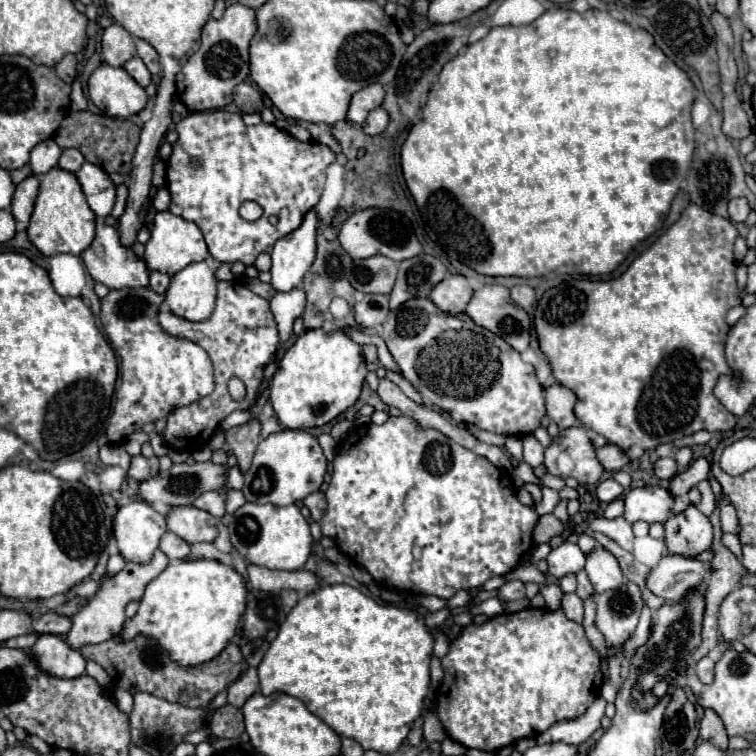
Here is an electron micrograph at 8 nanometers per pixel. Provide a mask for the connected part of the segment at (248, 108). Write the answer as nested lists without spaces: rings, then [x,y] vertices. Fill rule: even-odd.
[[[240,83],[234,89],[234,103],[242,113],[260,113],[264,109],[260,91],[250,83]]]

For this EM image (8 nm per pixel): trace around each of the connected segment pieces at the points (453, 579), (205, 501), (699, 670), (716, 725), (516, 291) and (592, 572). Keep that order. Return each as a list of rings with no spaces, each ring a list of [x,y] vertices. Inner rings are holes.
[[[404,415],[388,417],[388,421],[384,425],[368,423],[368,425],[356,427],[340,443],[340,449],[338,449],[334,461],[332,461],[332,479],[330,479],[330,485],[326,489],[326,501],[328,501],[328,507],[326,507],[324,517],[320,519],[322,535],[334,539],[336,547],[344,555],[354,559],[362,567],[366,567],[366,571],[376,579],[376,583],[380,583],[382,587],[388,587],[388,589],[408,589],[408,591],[414,591],[414,593],[438,595],[438,597],[450,599],[460,589],[480,587],[490,577],[508,573],[510,569],[514,569],[520,563],[520,559],[528,553],[528,547],[532,545],[530,541],[526,541],[526,549],[524,549],[524,533],[522,533],[522,527],[520,527],[524,505],[518,501],[512,485],[508,485],[502,471],[498,467],[494,467],[490,461],[486,461],[484,457],[480,457],[480,455],[472,453],[470,449],[454,443],[452,439],[444,437],[440,431],[436,431],[436,429],[418,429],[416,421],[412,421],[410,417],[404,417]]]
[[[208,491],[208,493],[200,495],[200,497],[194,501],[194,505],[196,505],[198,509],[208,511],[208,513],[210,513],[210,515],[214,515],[216,519],[222,519],[222,517],[224,517],[224,513],[226,513],[224,497],[222,497],[220,493],[216,493],[216,491]]]
[[[708,657],[698,661],[696,663],[696,675],[702,683],[712,683],[714,681],[714,661]]]
[[[712,709],[704,711],[704,717],[700,721],[700,737],[706,739],[706,741],[712,741],[720,749],[728,747],[726,727],[724,727],[724,723],[722,723],[722,719],[716,711],[712,711]]]
[[[518,285],[518,287],[512,287],[510,291],[512,291],[512,301],[522,309],[530,309],[536,303],[536,293],[530,285]]]
[[[596,545],[586,555],[586,573],[588,573],[590,583],[596,593],[616,589],[624,581],[624,575],[620,571],[616,557],[608,549],[604,549],[602,545]]]

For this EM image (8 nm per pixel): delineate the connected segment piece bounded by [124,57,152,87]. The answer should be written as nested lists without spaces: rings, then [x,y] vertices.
[[[134,57],[132,61],[128,61],[128,65],[124,65],[124,69],[142,85],[148,87],[152,83],[152,75],[148,71],[148,67],[144,65],[144,61],[140,61],[140,57]]]

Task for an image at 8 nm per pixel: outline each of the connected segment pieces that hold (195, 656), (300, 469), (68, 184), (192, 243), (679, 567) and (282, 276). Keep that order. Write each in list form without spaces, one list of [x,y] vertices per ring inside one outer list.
[[[216,559],[172,561],[148,583],[140,609],[122,627],[122,635],[126,639],[140,633],[154,637],[176,663],[200,665],[214,659],[230,643],[246,611],[246,601],[246,579],[232,565]]]
[[[284,429],[262,439],[250,469],[244,475],[242,493],[250,503],[274,503],[292,505],[310,493],[318,491],[326,475],[326,457],[314,435],[308,431]]]
[[[54,167],[48,173],[44,173],[44,179],[42,179],[40,191],[38,191],[38,199],[34,205],[34,213],[32,213],[32,219],[28,225],[30,241],[46,257],[50,257],[54,253],[80,255],[84,249],[88,249],[94,235],[96,235],[96,215],[92,213],[90,205],[86,203],[78,177],[60,167]]]
[[[158,211],[154,215],[152,237],[146,243],[146,253],[144,253],[144,261],[152,271],[162,271],[172,277],[180,269],[184,269],[186,265],[190,265],[194,261],[204,261],[206,257],[208,257],[208,247],[204,243],[202,231],[198,229],[196,223],[186,221],[170,211]]]
[[[666,555],[656,569],[650,571],[648,575],[648,589],[668,601],[682,601],[686,597],[688,591],[696,589],[702,585],[702,581],[706,579],[706,575],[712,573],[712,567],[706,567],[702,561],[698,559],[686,559],[686,557],[670,557]]]
[[[306,211],[302,223],[292,233],[276,241],[272,249],[272,281],[276,291],[290,291],[302,283],[316,257],[316,211]]]

